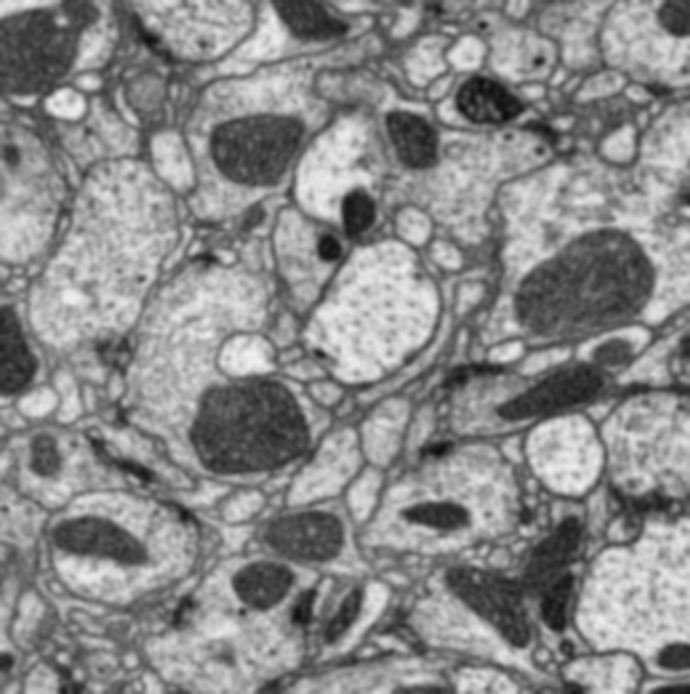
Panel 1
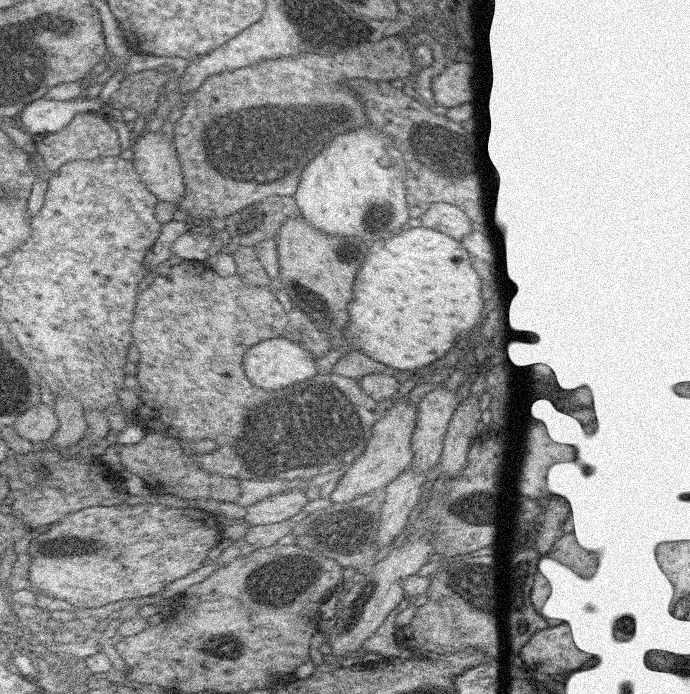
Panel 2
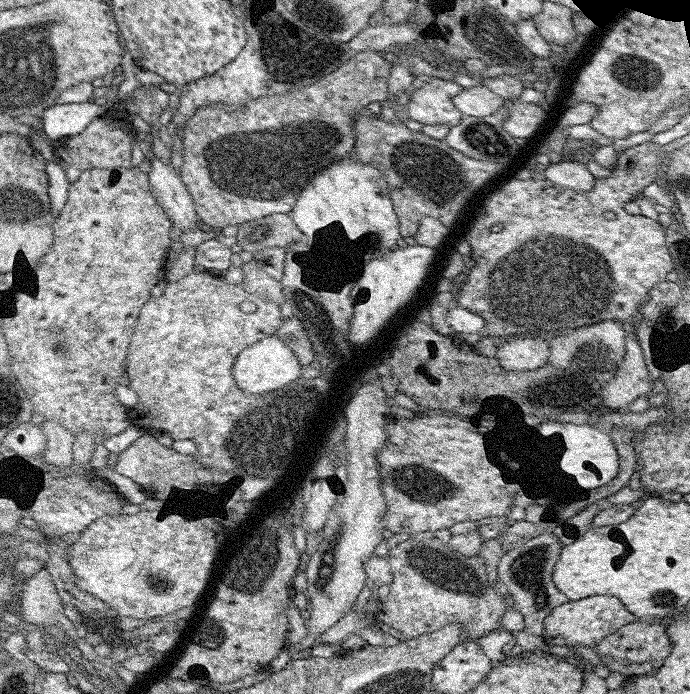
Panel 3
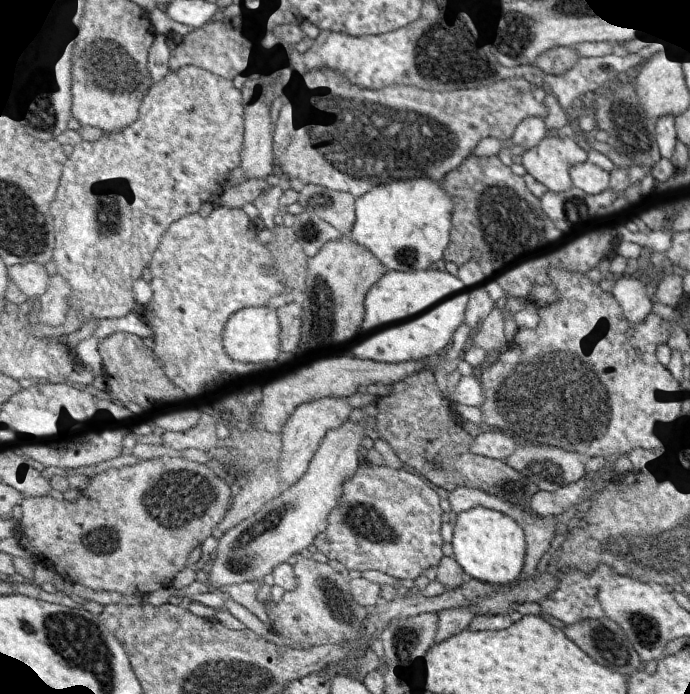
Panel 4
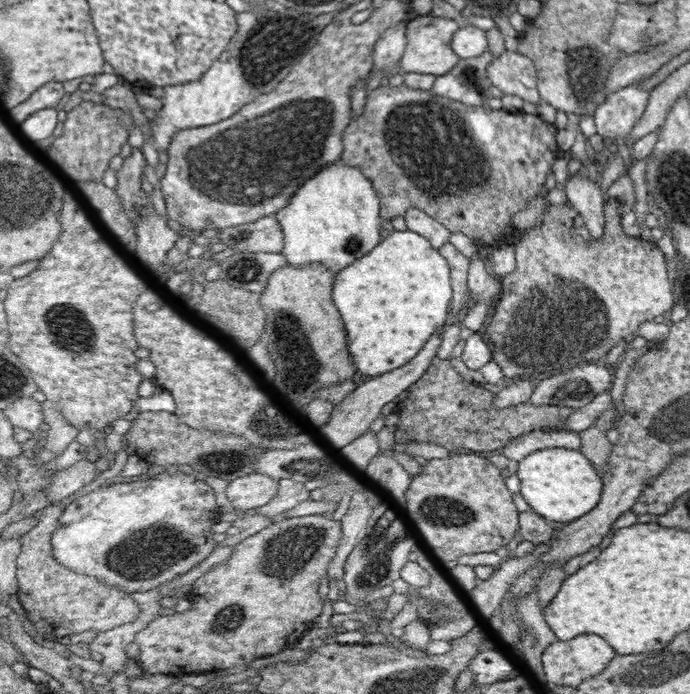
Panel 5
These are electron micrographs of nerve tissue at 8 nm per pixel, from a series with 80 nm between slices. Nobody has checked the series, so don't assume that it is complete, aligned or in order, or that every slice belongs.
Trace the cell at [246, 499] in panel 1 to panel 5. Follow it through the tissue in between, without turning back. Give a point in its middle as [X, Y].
[256, 490]

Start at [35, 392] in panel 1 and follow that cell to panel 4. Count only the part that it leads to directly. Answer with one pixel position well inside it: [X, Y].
[32, 279]

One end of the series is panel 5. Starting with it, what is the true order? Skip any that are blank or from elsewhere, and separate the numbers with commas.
5, 4, 3, 2, 1

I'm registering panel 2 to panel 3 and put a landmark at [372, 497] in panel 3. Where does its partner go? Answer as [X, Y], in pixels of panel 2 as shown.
[437, 524]

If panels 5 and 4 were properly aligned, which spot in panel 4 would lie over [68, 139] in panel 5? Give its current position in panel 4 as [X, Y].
[212, 34]

